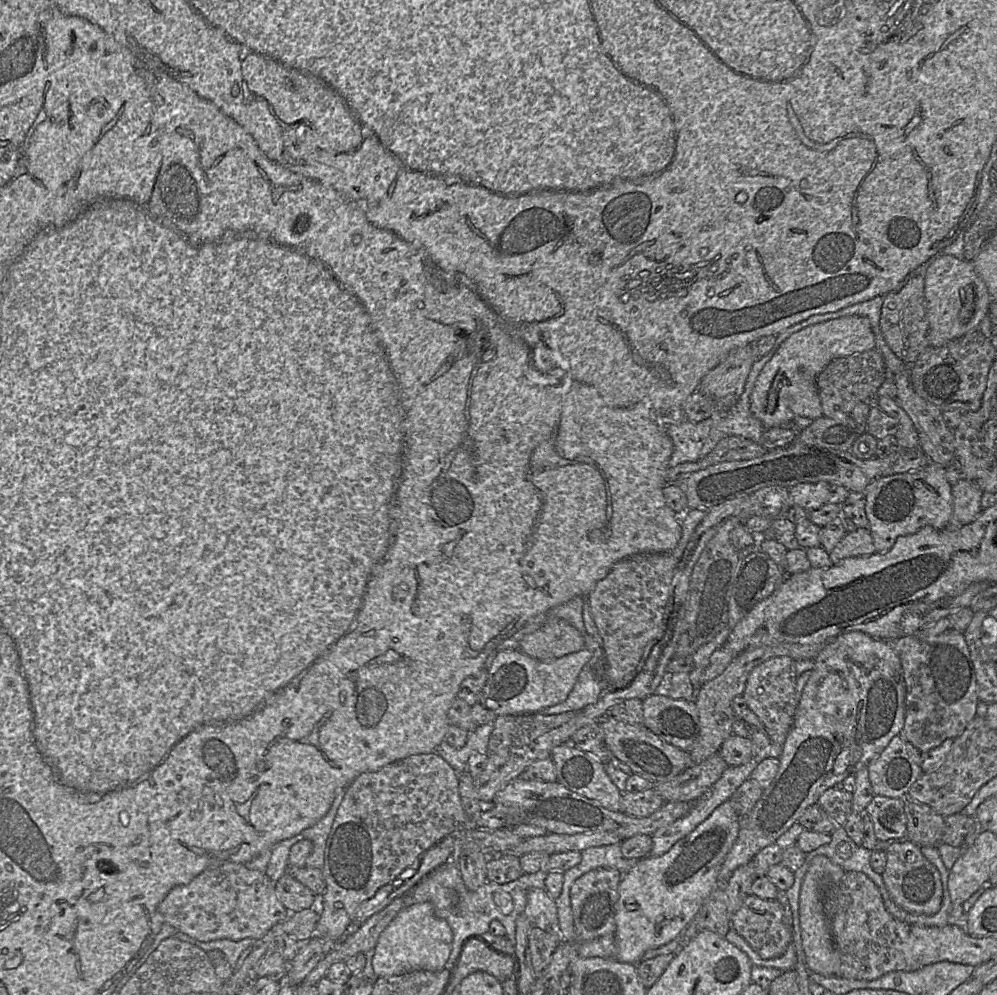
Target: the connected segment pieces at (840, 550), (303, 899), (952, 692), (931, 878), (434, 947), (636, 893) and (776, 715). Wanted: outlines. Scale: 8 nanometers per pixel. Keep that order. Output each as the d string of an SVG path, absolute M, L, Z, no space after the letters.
M857 528L847 532L832 551L829 552L833 565L841 561L859 556L867 556L876 552L872 535L869 529Z
M288 872L275 882L275 892L289 913L309 909L315 900L313 892L294 879Z
M944 617L913 634L896 639L893 648L900 658L905 681L905 720L899 735L920 752L929 751L946 739L955 739L976 717L979 701L975 671L964 634L953 626L949 617Z
M909 840L894 842L885 853L886 865L881 875L891 900L909 912L924 915L938 912L943 896L940 874L922 854L920 846Z
M430 902L405 906L380 934L374 948L372 967L376 976L397 976L412 971L439 971L445 968L452 947L452 930L435 914Z
M729 800L717 806L712 813L689 834L678 840L665 854L638 859L622 878L615 906L614 959L637 964L646 951L660 947L679 936L694 919L705 899L717 887L718 873L739 832L739 816Z
M788 656L772 657L752 669L742 693L747 707L758 716L771 742L779 745L784 744L794 720L797 678L796 660Z

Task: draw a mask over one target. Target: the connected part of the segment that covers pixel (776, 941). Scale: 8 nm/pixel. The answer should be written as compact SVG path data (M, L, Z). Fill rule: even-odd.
M750 894L739 910L731 916L730 922L732 929L744 938L762 959L783 955L793 939L793 918L790 906L783 907L777 899L764 900Z

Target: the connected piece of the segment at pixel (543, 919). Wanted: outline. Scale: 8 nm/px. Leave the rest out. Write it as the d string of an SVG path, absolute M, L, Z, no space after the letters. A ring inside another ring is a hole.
M532 888L527 893L527 904L523 914L534 927L558 932L557 907L545 889Z

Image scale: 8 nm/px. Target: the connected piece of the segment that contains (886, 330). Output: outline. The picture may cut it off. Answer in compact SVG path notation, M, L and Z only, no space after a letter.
M915 276L899 291L889 292L883 296L879 324L883 338L891 351L907 366L911 366L930 346L929 325L925 310L924 276Z

